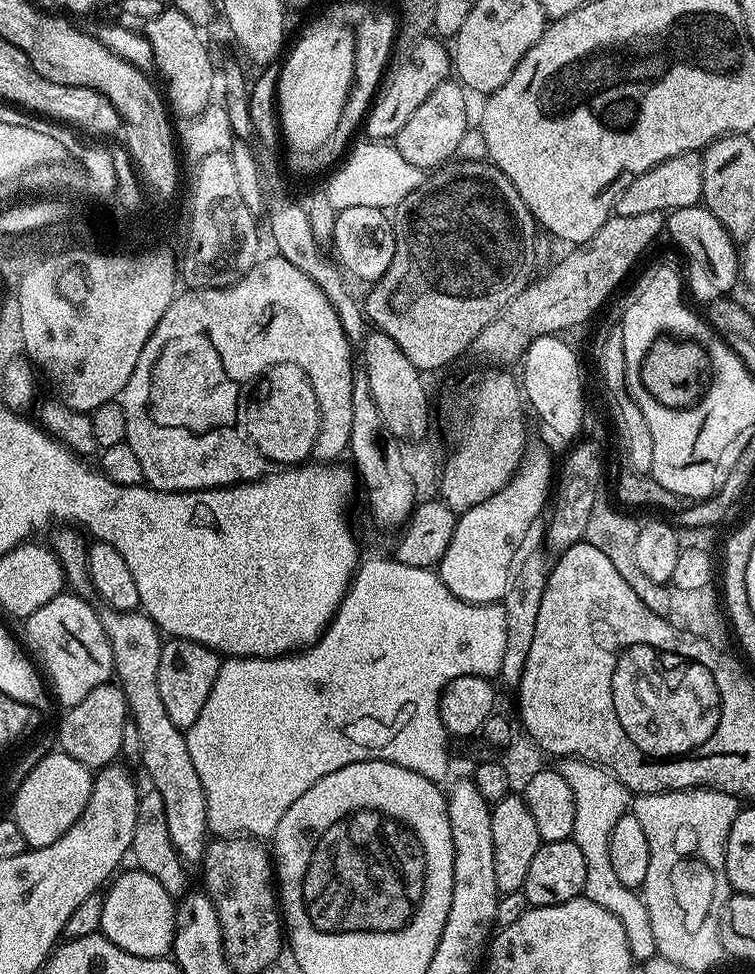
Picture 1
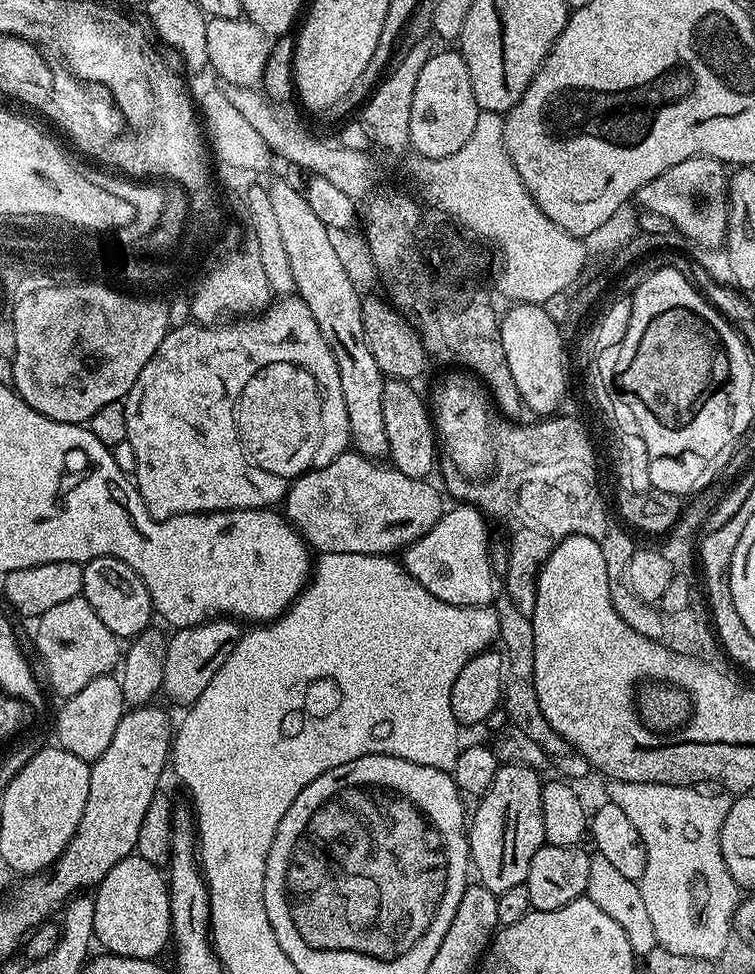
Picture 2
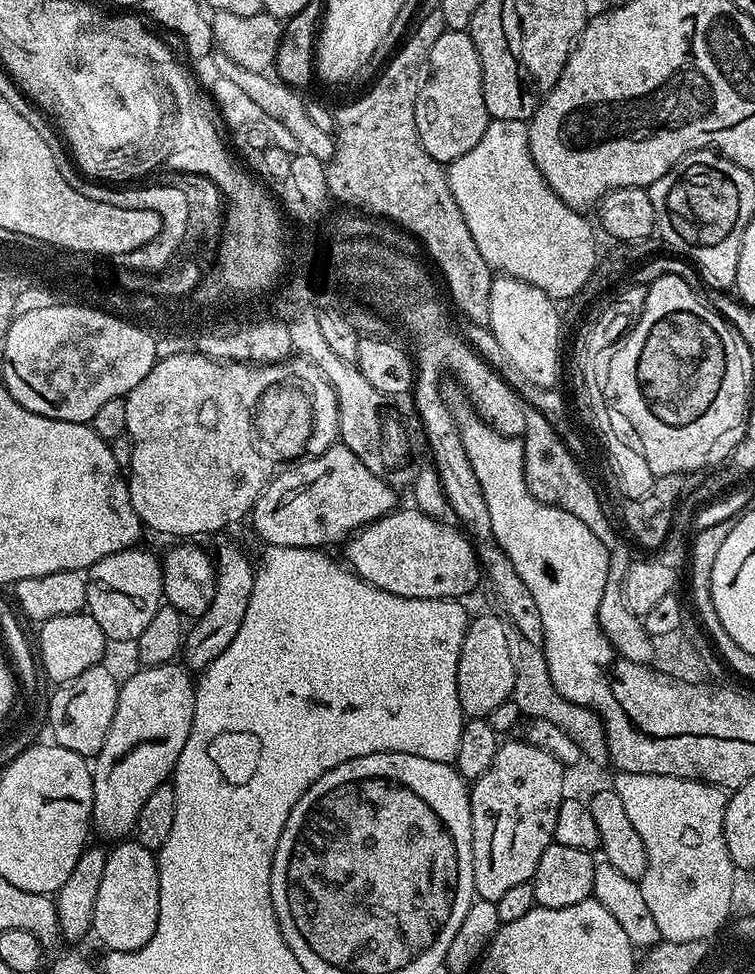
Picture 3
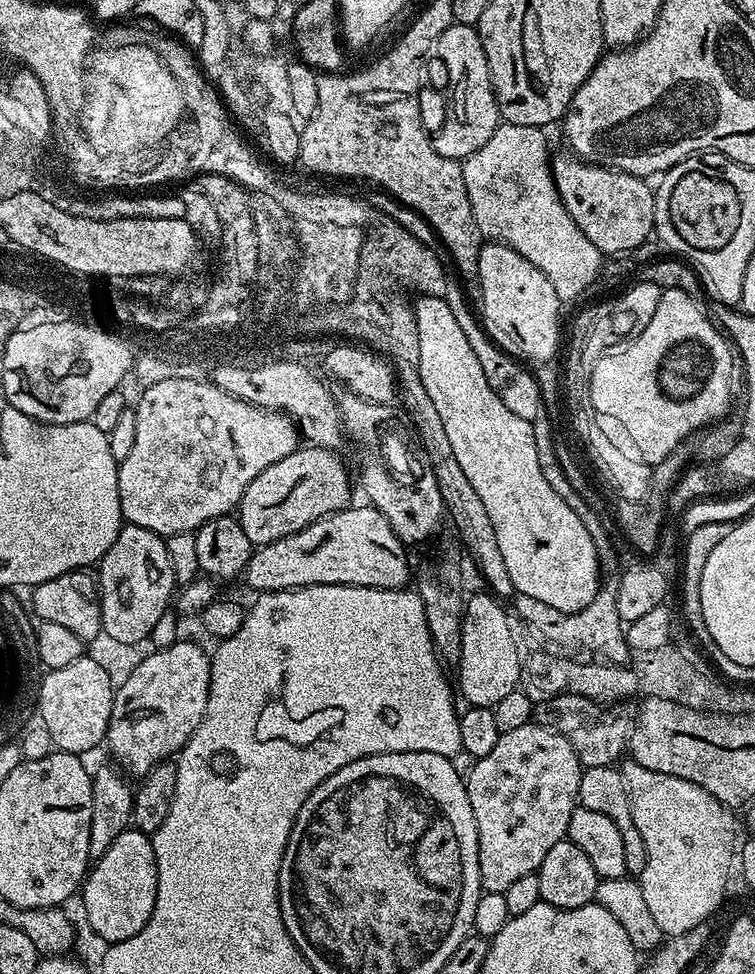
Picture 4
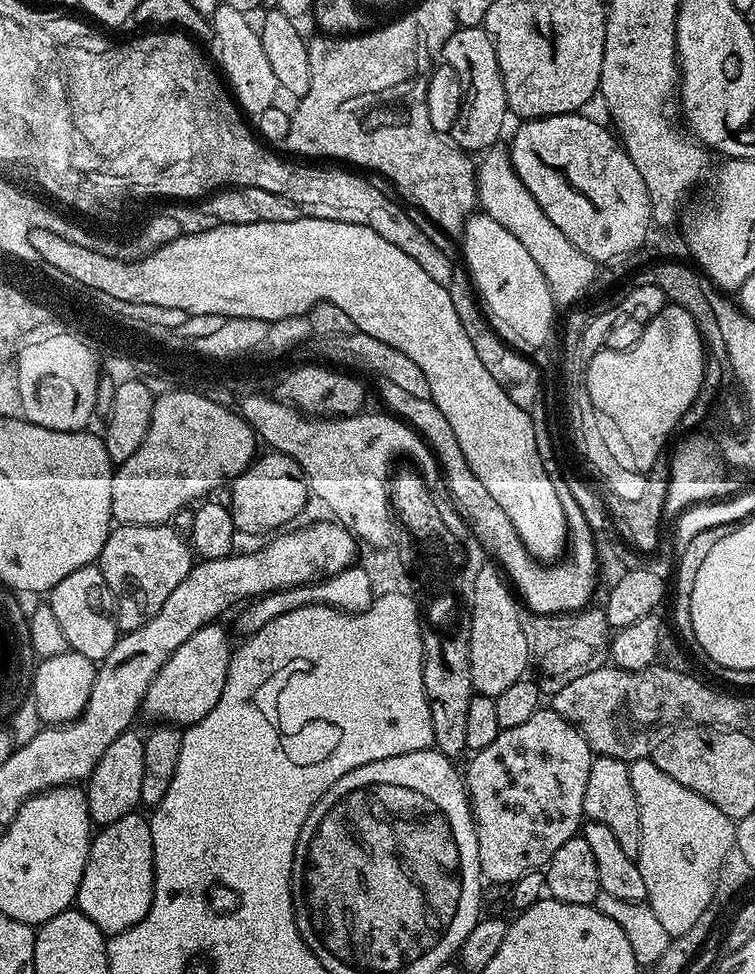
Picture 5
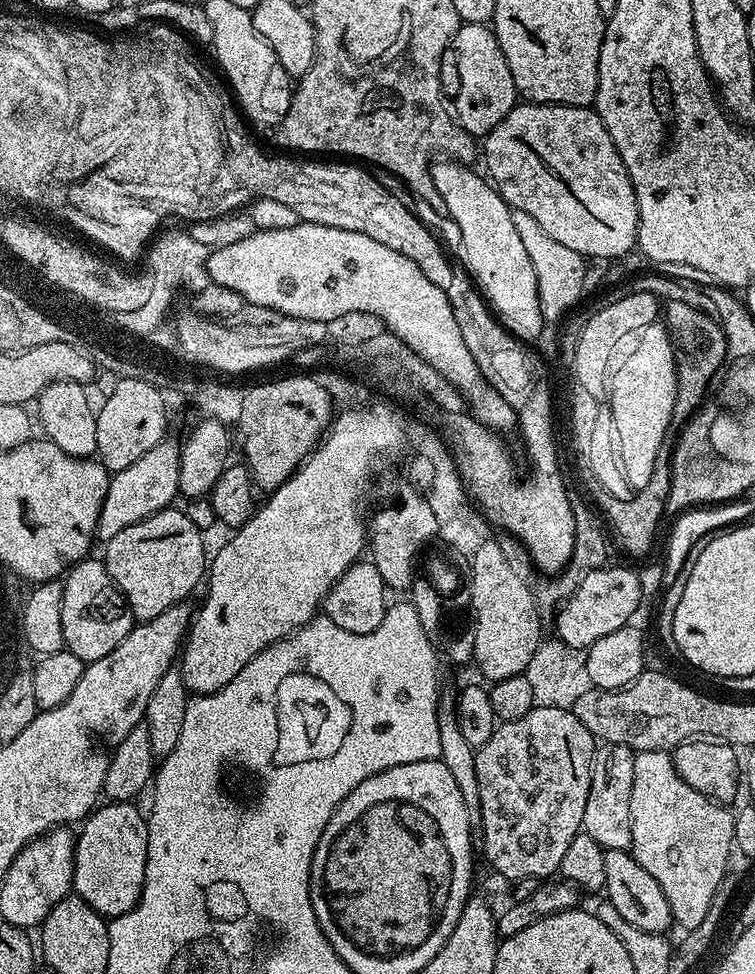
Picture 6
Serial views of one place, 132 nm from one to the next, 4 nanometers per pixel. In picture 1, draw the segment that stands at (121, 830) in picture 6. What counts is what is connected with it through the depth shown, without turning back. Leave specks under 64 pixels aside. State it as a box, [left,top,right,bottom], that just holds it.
[100,867,177,957]

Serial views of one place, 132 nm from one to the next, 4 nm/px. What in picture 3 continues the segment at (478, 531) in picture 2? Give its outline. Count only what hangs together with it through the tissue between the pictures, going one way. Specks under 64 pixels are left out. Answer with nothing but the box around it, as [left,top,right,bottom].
[343,506,482,600]

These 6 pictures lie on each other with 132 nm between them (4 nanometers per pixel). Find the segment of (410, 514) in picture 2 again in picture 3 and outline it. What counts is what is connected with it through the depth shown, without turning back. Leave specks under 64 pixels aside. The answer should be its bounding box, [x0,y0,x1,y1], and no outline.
[250,442,397,550]

